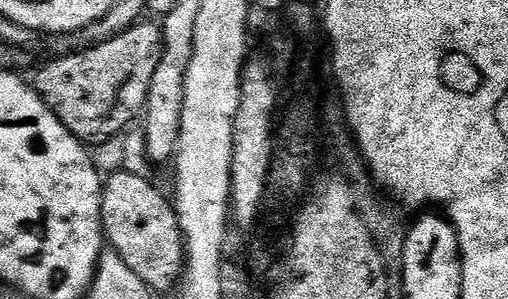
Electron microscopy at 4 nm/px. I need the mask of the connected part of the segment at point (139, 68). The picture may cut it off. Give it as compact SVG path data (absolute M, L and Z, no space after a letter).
M136 23L130 29L106 41L103 45L93 45L88 49L60 56L59 61L47 65L39 73L37 92L49 108L61 119L63 126L84 146L105 144L122 134L130 123L144 112L147 97L153 91L151 80L156 80L163 64L163 30L158 24Z

